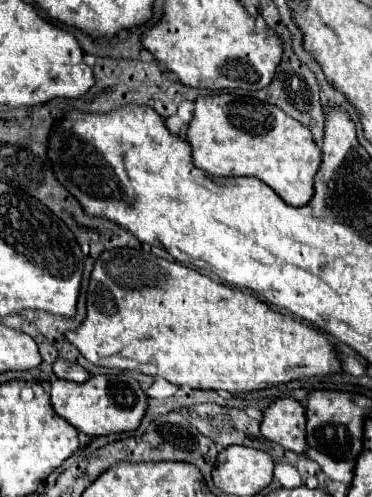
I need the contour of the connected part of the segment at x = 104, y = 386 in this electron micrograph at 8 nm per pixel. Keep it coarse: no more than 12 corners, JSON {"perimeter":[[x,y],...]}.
{"perimeter":[[58,378],[50,402],[88,436],[136,430],[148,406],[134,378]]}

